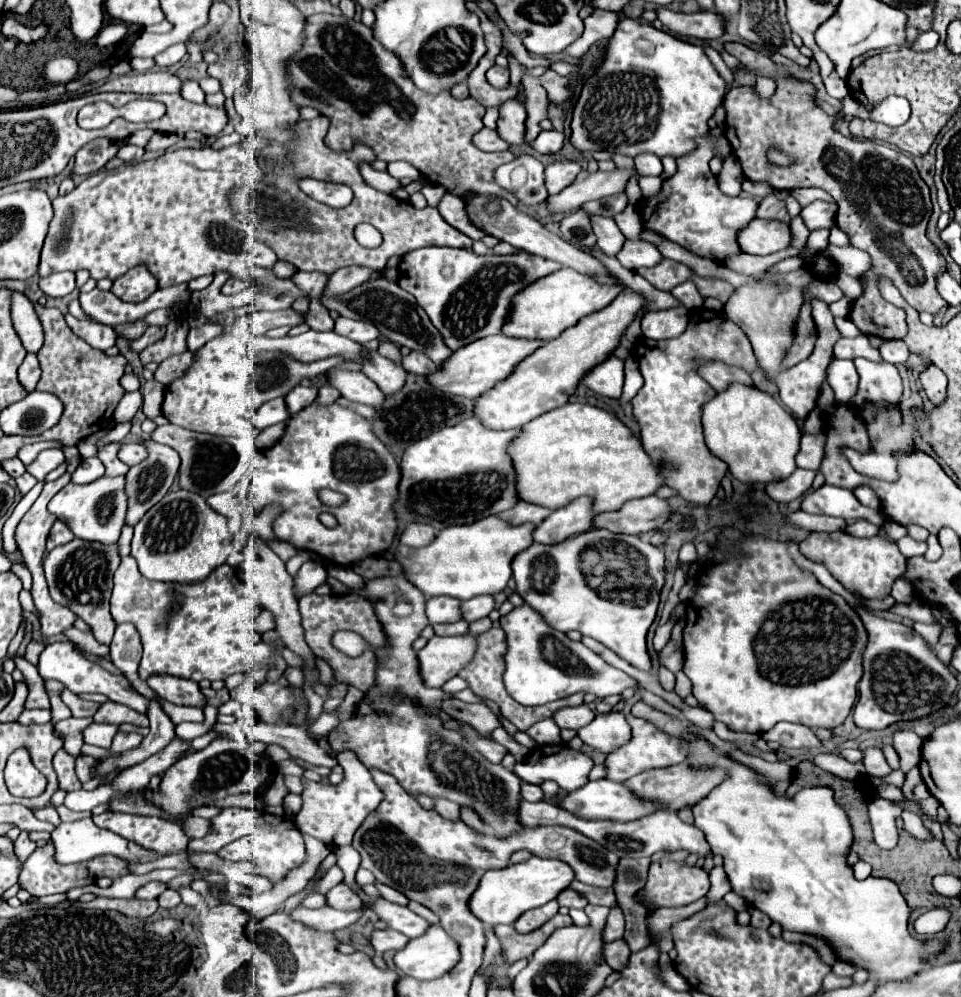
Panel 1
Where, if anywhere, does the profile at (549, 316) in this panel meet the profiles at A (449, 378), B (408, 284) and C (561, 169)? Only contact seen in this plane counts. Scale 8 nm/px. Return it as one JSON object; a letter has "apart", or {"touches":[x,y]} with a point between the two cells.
{"A":{"touches":[523,337]},"B":{"touches":[520,292]},"C":"apart"}

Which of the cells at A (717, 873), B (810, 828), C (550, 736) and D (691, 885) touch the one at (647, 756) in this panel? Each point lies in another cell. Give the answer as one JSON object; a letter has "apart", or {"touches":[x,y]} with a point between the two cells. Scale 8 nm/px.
{"A":"apart","B":{"touches":[685,750]},"C":"apart","D":"apart"}

